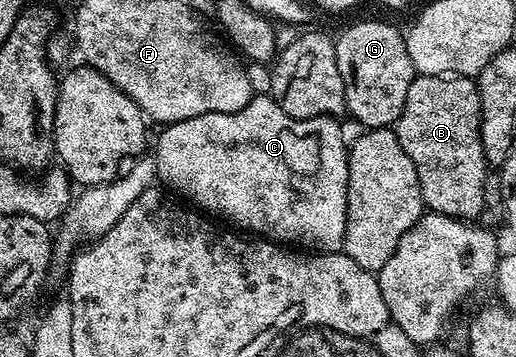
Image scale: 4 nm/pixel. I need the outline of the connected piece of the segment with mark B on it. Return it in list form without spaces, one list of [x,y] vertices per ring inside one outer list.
[[[447,75],[444,77],[415,76],[412,87],[408,87],[408,99],[404,99],[404,111],[398,116],[396,132],[400,147],[404,147],[408,159],[416,167],[420,179],[423,206],[429,212],[443,213],[467,223],[483,216],[484,191],[488,187],[486,172],[488,166],[484,159],[484,147],[480,143],[480,123],[482,104],[478,86],[471,78]]]

